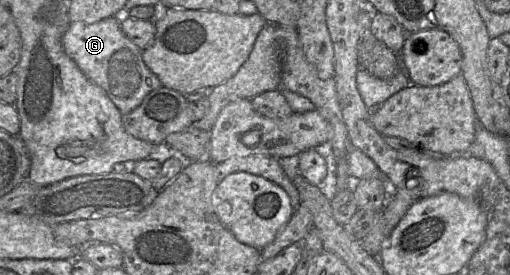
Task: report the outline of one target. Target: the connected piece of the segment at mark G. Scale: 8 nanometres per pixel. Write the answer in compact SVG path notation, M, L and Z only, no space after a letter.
M110 17L92 24L71 22L61 41L65 53L85 76L102 88L121 114L126 115L138 107L149 93L160 88L162 83L144 63L143 51L122 32L120 17Z

